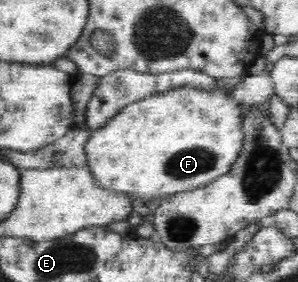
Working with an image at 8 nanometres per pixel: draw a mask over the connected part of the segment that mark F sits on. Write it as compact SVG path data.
M182 87L126 105L108 123L92 130L84 145L86 162L94 183L102 188L124 192L128 198L145 205L154 205L160 199L178 192L202 188L213 179L230 172L232 164L241 155L243 106L230 93L206 92Z

